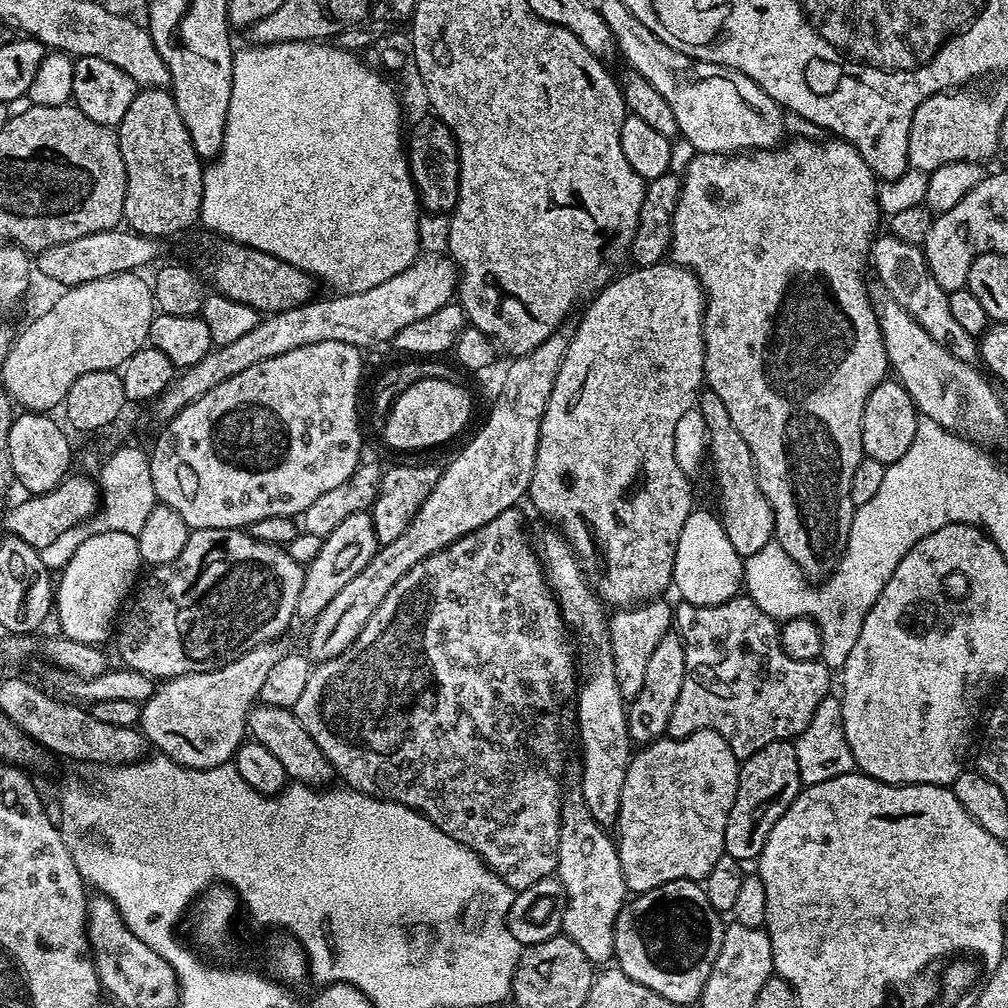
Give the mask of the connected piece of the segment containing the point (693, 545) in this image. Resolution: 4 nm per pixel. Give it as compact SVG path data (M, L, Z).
M694 510L678 534L678 546L674 554L672 584L680 591L679 599L694 606L714 606L733 600L741 591L744 582L745 557L734 550L726 530L720 525L720 517L715 511Z

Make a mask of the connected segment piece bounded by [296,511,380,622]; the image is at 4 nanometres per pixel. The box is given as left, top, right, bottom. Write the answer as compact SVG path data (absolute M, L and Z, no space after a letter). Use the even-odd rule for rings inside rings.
M371 511L350 514L350 518L346 518L341 525L334 526L331 534L323 537L318 558L306 565L302 594L299 595L296 607L296 620L316 620L318 614L322 614L322 610L326 610L332 599L346 587L346 582L352 581L355 576L362 574L362 570L366 570L366 564L370 562L370 558L374 558L379 547Z

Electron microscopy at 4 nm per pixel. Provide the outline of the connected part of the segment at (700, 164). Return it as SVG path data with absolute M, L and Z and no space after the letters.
M839 138L824 139L828 140L822 141L821 144L815 144L812 140L792 140L788 145L785 143L783 146L777 146L771 150L744 150L739 154L697 152L690 164L686 166L686 170L682 175L680 196L677 199L677 206L671 218L670 237L671 259L679 264L681 268L688 269L699 280L700 287L704 289L706 297L704 301L704 379L707 387L714 394L718 394L718 398L722 398L726 411L730 414L730 422L734 422L738 434L742 434L742 438L746 441L746 446L750 446L750 454L754 458L754 466L756 467L758 486L762 490L762 494L766 494L766 502L770 502L772 513L776 519L775 543L780 544L782 550L786 550L786 554L790 554L790 558L794 558L794 562L804 571L809 581L812 582L827 580L831 576L832 571L836 569L836 565L840 563L841 555L850 534L854 511L854 505L850 498L850 478L854 478L854 470L858 470L858 462L865 459L864 447L862 446L862 410L866 406L866 398L872 393L874 386L882 383L890 372L886 346L884 345L884 339L880 337L880 321L876 319L876 308L874 304L868 301L868 292L864 289L864 264L866 268L870 260L872 241L878 232L876 227L880 224L880 218L882 219L882 211L877 200L878 177L862 158L862 154L858 154L858 150L854 145L847 144L845 140Z

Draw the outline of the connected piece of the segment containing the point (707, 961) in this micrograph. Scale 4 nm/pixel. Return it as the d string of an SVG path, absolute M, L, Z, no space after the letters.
M694 880L666 882L649 892L633 895L616 919L615 963L630 979L654 990L654 994L670 998L670 1002L678 1002L681 1006L695 1005L702 994L702 986L706 986L706 978L710 978L710 970L714 970L714 958L718 958L722 946L726 924L720 920L723 920L721 913L708 905L703 883Z

